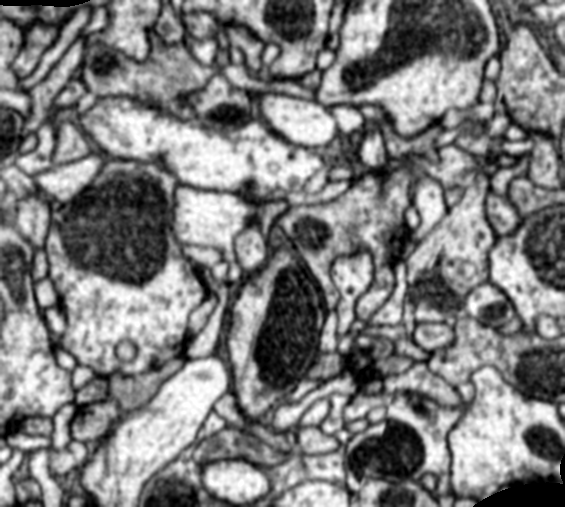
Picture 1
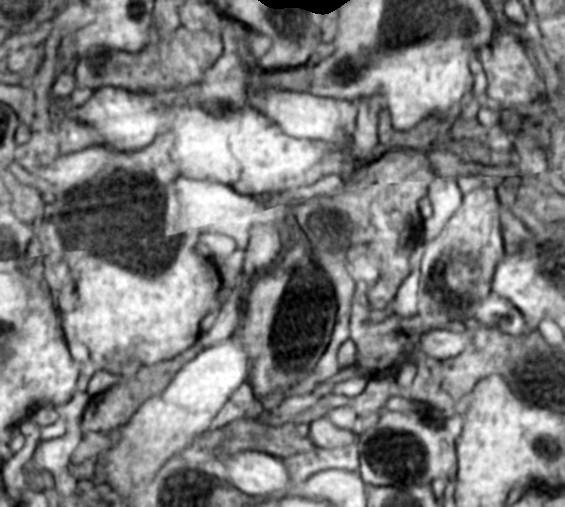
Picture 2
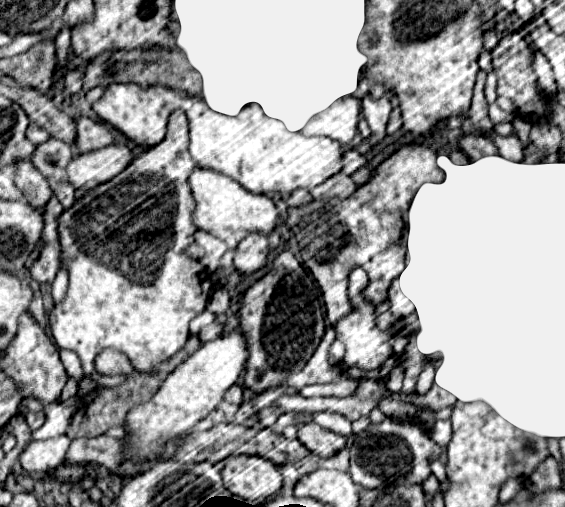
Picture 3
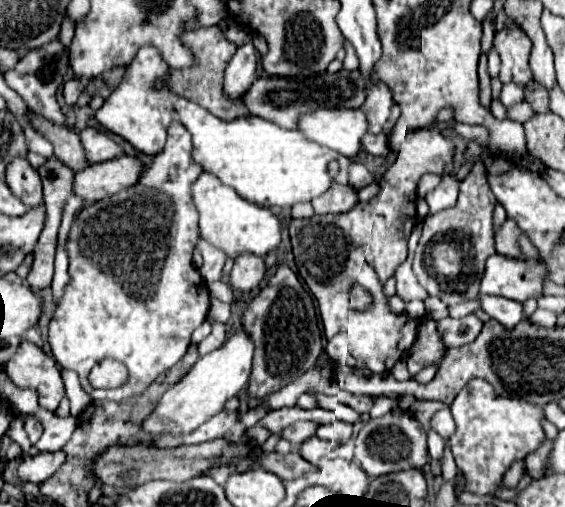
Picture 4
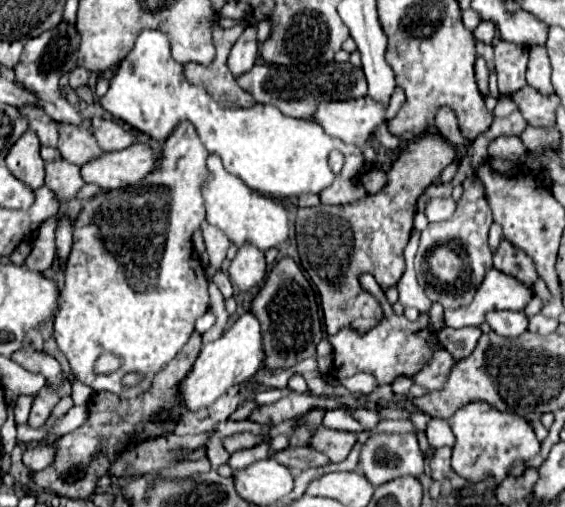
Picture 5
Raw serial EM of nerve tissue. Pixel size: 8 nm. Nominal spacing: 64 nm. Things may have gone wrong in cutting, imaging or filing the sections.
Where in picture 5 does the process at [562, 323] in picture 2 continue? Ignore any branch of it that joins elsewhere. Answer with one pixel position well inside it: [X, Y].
[532, 219]

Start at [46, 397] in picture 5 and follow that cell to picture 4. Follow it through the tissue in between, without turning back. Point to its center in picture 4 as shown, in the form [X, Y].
[34, 427]

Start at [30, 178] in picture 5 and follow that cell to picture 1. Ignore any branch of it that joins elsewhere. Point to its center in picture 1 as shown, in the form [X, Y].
[35, 217]

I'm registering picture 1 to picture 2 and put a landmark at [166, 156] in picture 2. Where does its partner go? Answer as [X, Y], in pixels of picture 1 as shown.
[173, 163]

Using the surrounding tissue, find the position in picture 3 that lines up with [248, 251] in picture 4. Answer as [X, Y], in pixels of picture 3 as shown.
[250, 240]

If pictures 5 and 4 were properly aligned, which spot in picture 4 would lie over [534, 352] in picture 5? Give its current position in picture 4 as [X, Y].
[536, 341]

